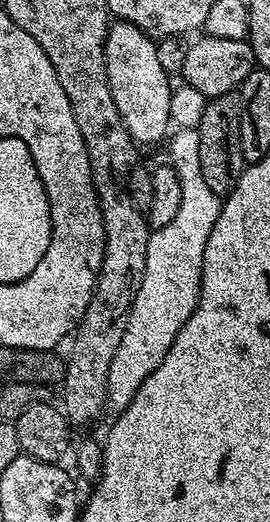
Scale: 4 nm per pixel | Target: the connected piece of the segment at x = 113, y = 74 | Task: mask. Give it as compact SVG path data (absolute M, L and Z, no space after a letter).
M116 20L109 25L108 34L104 38L104 59L110 96L114 96L120 119L132 141L137 144L156 142L165 133L164 138L170 130L173 89L170 76L162 72L162 64L158 61L156 42L134 24Z

